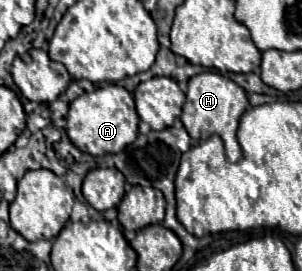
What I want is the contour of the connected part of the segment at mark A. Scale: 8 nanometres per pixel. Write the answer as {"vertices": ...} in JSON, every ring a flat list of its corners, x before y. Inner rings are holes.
{"vertices":[[108,84,92,92,84,92,80,98,76,98,70,104,66,122,68,122,66,132,68,138,74,142,74,146,78,146,86,154,104,156,122,152,130,142,134,142,134,138,138,136,140,118,136,114,132,94,122,86]]}

